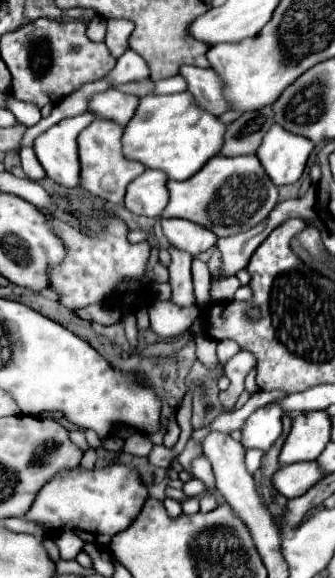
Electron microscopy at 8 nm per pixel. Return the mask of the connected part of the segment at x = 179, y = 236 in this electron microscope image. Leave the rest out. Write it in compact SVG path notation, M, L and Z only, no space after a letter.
M165 218L161 220L161 226L163 226L163 234L169 240L169 246L177 250L185 250L191 256L197 256L209 250L217 242L217 236L211 230L195 222L187 222L179 218Z

